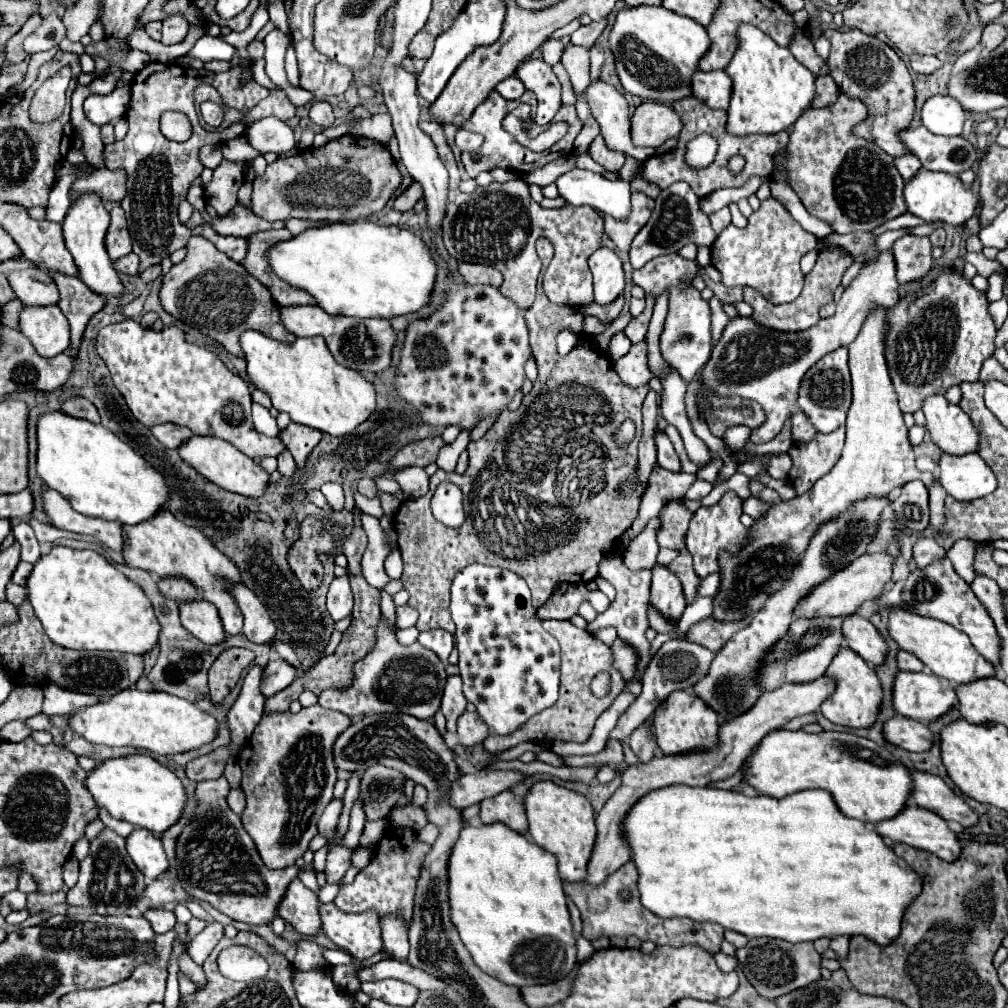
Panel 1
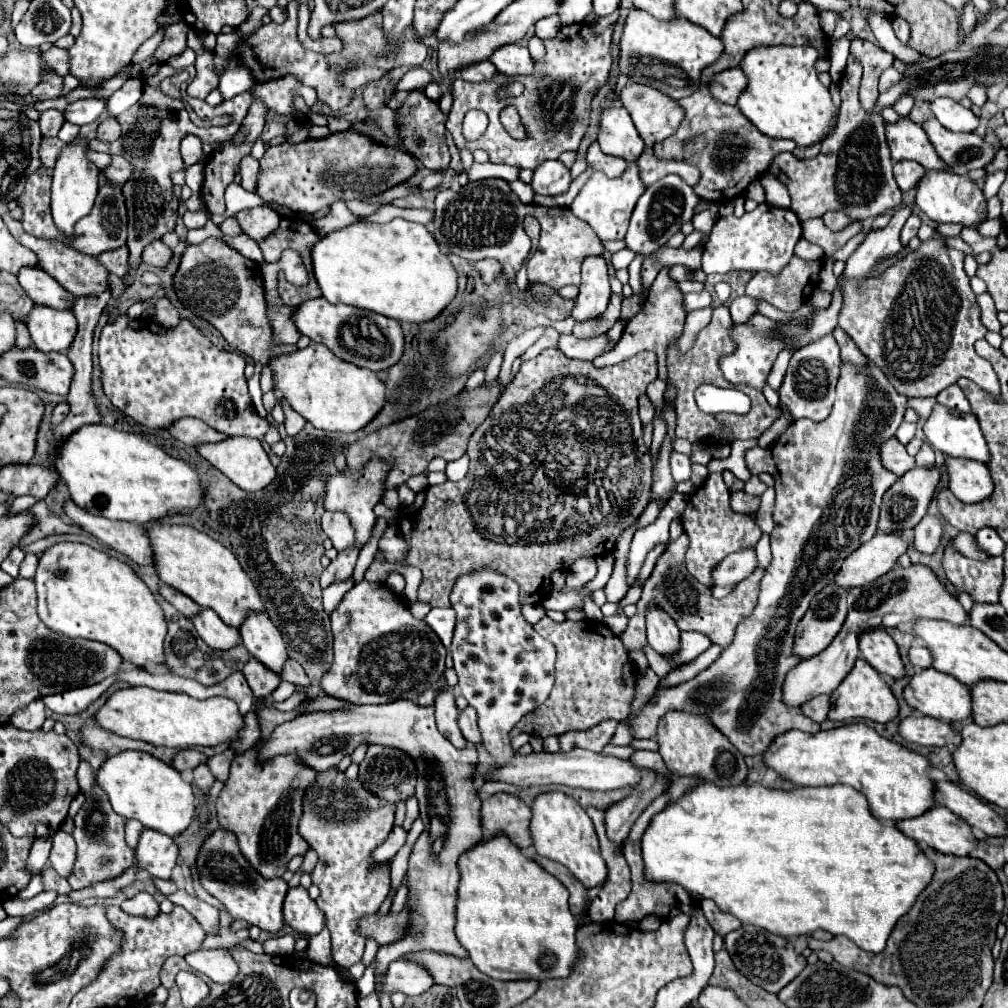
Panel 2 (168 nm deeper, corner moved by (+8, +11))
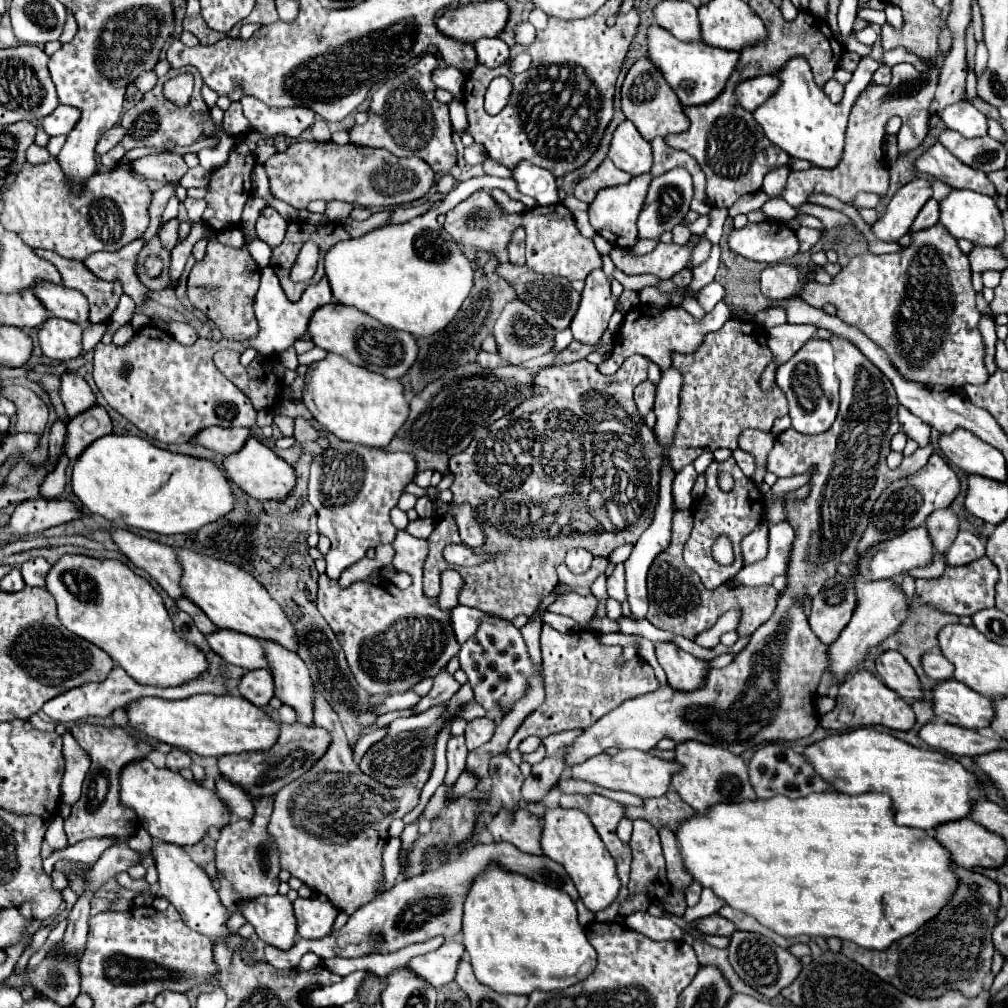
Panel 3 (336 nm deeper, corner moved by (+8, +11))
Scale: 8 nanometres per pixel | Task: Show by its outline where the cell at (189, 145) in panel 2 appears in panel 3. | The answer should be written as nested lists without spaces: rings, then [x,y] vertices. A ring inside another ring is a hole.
[[[162,153],[162,155],[146,155],[132,161],[132,171],[138,175],[155,192],[162,183],[180,181],[188,165],[184,163],[182,155],[176,153]]]

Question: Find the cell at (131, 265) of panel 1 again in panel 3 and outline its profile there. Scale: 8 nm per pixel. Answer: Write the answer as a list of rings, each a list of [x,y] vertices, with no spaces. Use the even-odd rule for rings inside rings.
[[[136,239],[130,245],[122,247],[120,251],[94,253],[84,261],[84,265],[104,281],[120,281],[124,293],[130,295],[136,301],[136,305],[142,305],[142,301],[146,299],[146,287],[140,283],[134,269],[140,249],[142,249],[142,241]]]

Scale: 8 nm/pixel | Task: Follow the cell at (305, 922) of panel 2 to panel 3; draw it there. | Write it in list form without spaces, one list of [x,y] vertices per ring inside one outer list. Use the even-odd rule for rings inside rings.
[[[298,897],[294,901],[294,915],[298,923],[298,935],[304,939],[320,939],[330,933],[338,909],[330,901]]]

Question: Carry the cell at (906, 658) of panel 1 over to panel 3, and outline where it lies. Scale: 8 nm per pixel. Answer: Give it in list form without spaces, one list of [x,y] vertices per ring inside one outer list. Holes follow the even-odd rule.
[[[939,647],[932,648],[922,655],[922,667],[924,667],[926,675],[932,677],[934,681],[950,679],[954,673],[952,663],[942,655]]]

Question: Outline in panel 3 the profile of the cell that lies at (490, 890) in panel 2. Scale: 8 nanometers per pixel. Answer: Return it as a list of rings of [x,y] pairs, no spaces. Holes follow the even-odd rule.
[[[496,861],[470,887],[464,903],[462,937],[476,979],[498,993],[530,995],[536,989],[566,989],[596,967],[596,951],[576,919],[576,905],[568,893],[500,869]]]

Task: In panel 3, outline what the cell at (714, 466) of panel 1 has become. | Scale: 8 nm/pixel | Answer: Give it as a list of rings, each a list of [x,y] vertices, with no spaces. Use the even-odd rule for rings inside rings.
[[[624,544],[619,546],[607,559],[615,565],[618,565],[618,563],[624,563],[630,556],[633,548],[634,546],[632,544]]]

